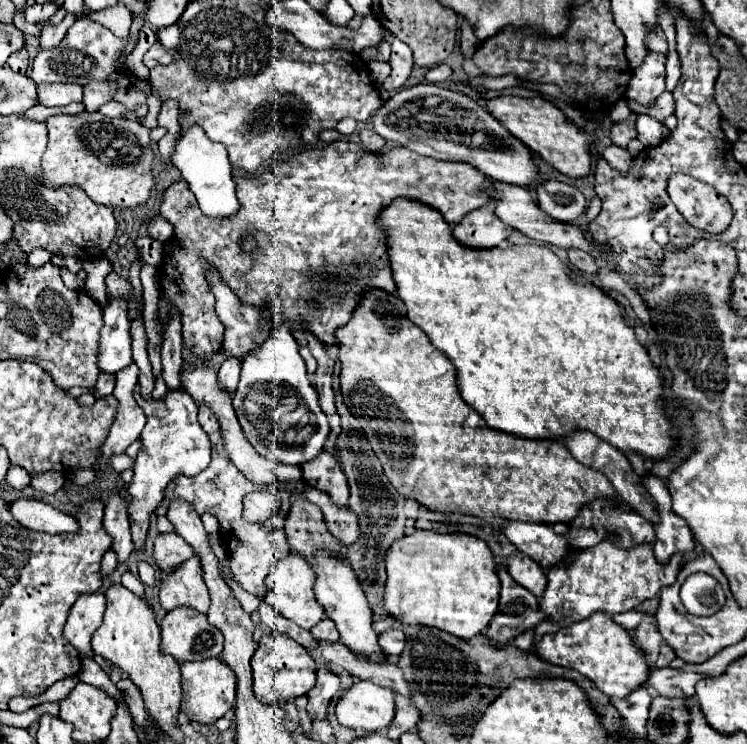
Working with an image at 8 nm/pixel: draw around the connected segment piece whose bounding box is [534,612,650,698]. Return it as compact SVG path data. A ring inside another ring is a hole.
M594 612L590 618L576 622L556 634L544 634L542 640L534 644L534 648L540 660L578 670L582 676L590 678L596 688L600 688L600 692L610 698L624 698L628 692L632 692L632 688L642 686L650 670L628 632L620 624L612 622L612 618L604 612Z

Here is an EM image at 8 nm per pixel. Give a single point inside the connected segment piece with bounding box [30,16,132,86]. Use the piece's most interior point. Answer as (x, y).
(89, 52)

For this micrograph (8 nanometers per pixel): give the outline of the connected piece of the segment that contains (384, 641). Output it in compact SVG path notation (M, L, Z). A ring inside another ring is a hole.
M386 630L378 636L378 644L382 646L386 656L398 656L404 650L406 638L402 630Z

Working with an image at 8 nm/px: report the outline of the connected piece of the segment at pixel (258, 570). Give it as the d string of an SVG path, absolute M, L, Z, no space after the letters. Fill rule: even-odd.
M200 406L198 418L200 418L202 428L208 432L210 442L212 442L212 462L210 462L208 470L200 472L194 478L178 476L176 480L172 480L164 490L164 498L168 502L174 502L178 498L186 500L188 504L194 506L194 510L198 514L210 512L220 520L220 526L222 526L220 532L222 532L222 540L226 542L226 548L230 552L230 570L234 574L234 580L244 590L262 598L266 594L266 576L272 570L272 564L278 562L278 552L282 554L282 532L278 532L278 528L282 530L282 524L278 520L274 520L274 516L270 518L270 526L268 526L268 520L258 526L258 522L252 524L252 522L246 522L242 518L240 504L242 504L244 496L258 490L258 486L252 484L250 480L246 480L246 476L232 464L232 460L228 460L226 450L222 446L220 424L218 424L216 416L212 414L212 410L208 410L206 406ZM268 528L272 528L272 532L268 532Z

